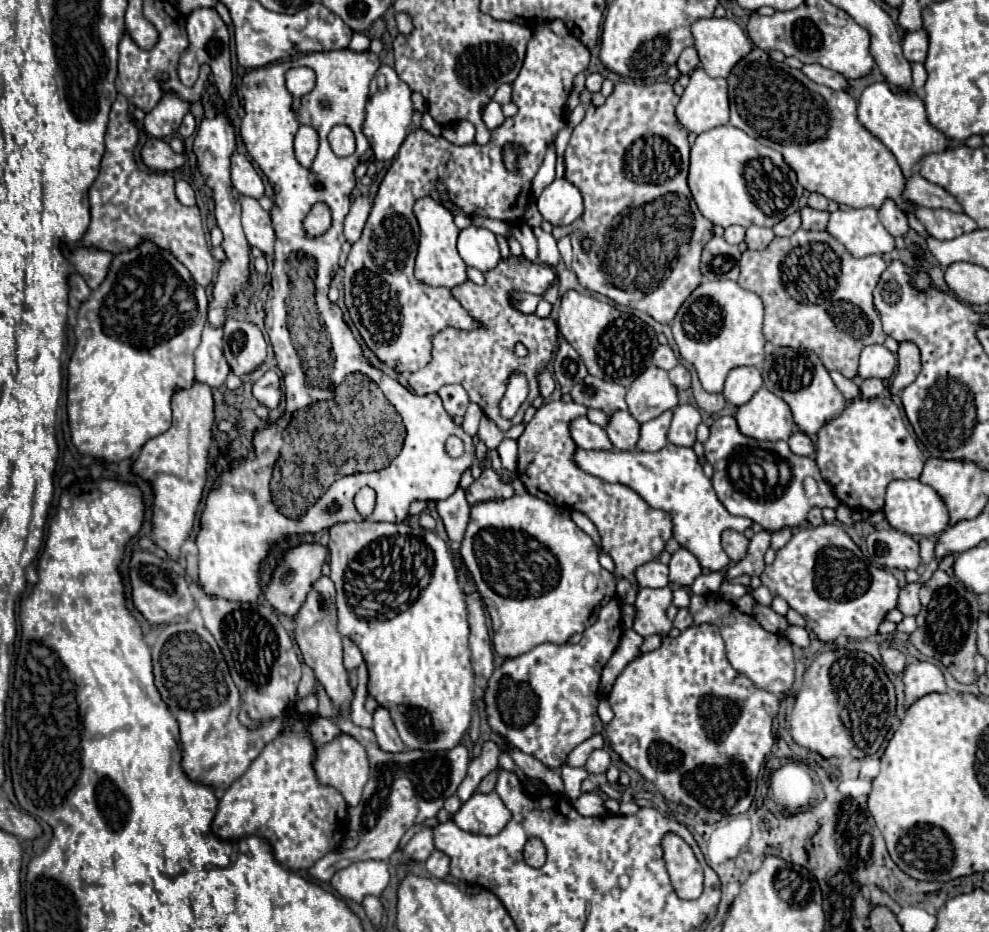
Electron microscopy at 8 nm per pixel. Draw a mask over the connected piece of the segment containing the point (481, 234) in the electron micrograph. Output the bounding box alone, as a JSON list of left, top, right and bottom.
[457,226,501,272]

